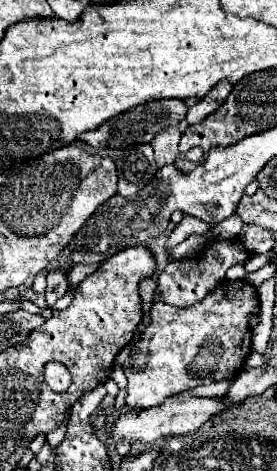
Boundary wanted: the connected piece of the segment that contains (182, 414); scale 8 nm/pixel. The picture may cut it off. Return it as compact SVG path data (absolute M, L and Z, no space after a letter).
M184 391L180 395L168 397L162 405L156 405L152 409L132 409L132 411L126 411L124 415L120 415L116 419L114 427L110 429L110 435L112 435L114 441L124 437L128 443L138 439L138 441L142 441L146 445L152 445L158 439L168 437L168 435L188 435L188 433L194 433L194 431L200 429L202 423L206 423L210 417L214 417L216 413L222 413L226 409L228 409L228 405L224 405L224 395L222 397L200 399L200 397L194 397L188 391Z

